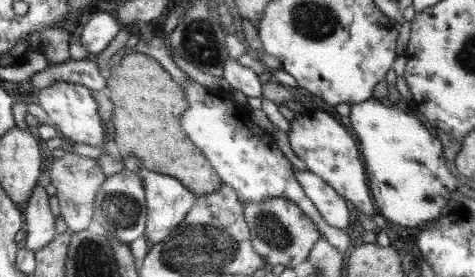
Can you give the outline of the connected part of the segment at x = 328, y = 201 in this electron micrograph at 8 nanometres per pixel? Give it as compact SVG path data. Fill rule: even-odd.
M295 168L295 176L306 191L306 195L314 201L315 208L322 214L324 222L331 227L347 230L350 225L351 212L345 199L333 190L319 175L309 170L300 171Z

